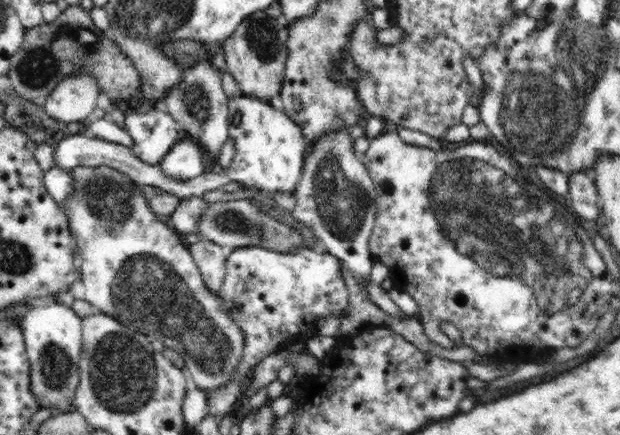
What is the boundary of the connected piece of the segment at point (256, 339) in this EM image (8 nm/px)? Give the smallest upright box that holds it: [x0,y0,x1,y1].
[207,245,348,419]

